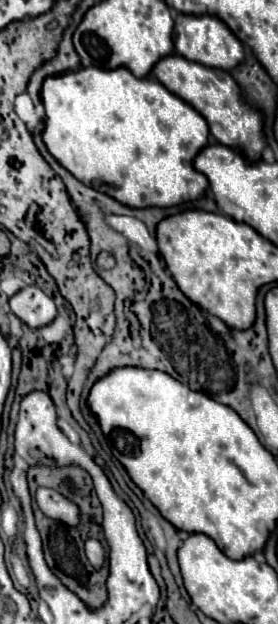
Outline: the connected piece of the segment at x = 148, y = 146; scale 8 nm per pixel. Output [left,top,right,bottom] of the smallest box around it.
[41,68,209,208]

